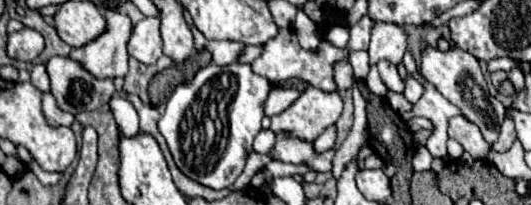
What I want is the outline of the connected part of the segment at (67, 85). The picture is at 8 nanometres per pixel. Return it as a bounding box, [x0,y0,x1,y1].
[47,56,115,112]

